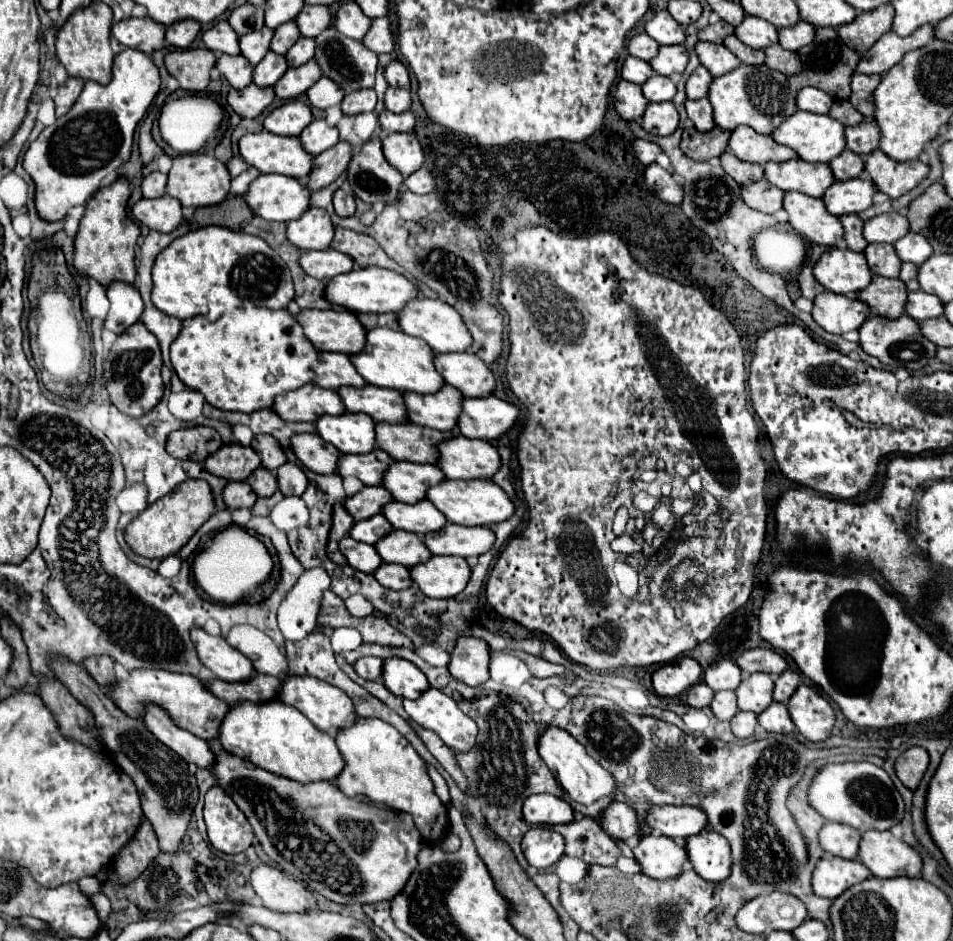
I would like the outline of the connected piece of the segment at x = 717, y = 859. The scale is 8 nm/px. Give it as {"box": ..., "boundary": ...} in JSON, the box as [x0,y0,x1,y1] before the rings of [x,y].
{"box":[687,830,731,882],"boundary":[[[707,830],[699,836],[691,836],[687,840],[687,854],[693,870],[709,880],[709,882],[723,882],[731,874],[731,848],[725,836]]]}

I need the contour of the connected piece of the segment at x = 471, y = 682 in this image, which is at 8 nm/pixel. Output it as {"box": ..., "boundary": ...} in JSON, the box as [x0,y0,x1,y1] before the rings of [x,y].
{"box":[449,636,489,686],"boundary":[[[461,636],[451,652],[449,672],[467,686],[481,686],[489,680],[489,646],[481,638]]]}

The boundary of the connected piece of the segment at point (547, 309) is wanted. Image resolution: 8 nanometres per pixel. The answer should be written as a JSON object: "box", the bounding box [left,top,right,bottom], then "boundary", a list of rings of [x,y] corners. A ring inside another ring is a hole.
{"box":[485,226,767,670],"boundary":[[[531,226],[531,228],[519,228],[519,230],[517,230],[517,232],[515,232],[515,250],[513,250],[513,252],[503,252],[503,250],[501,250],[501,248],[495,248],[495,254],[497,254],[497,258],[499,258],[499,262],[501,262],[501,272],[503,272],[503,274],[501,274],[501,286],[499,286],[499,294],[497,294],[497,300],[499,300],[499,306],[501,306],[501,308],[503,308],[503,310],[505,310],[505,312],[507,312],[507,314],[509,314],[509,342],[511,342],[511,350],[509,350],[509,358],[507,358],[507,382],[509,382],[509,388],[511,388],[511,392],[513,392],[513,394],[515,394],[515,396],[517,396],[517,398],[519,398],[519,402],[521,402],[521,404],[523,404],[523,406],[525,406],[525,408],[523,408],[523,410],[525,410],[525,416],[523,416],[523,422],[525,422],[525,428],[523,428],[523,432],[521,432],[521,434],[519,434],[519,440],[517,440],[517,460],[519,460],[519,466],[521,466],[521,490],[523,490],[523,496],[525,496],[525,500],[527,500],[527,506],[529,506],[529,524],[527,524],[527,528],[525,528],[525,530],[523,530],[523,532],[521,532],[521,534],[517,534],[517,536],[513,536],[513,538],[511,538],[511,540],[509,540],[509,544],[507,544],[507,546],[505,546],[505,550],[503,550],[503,552],[501,552],[501,556],[499,556],[499,558],[497,558],[497,562],[495,562],[495,566],[493,566],[493,570],[491,570],[491,574],[489,574],[489,580],[487,580],[487,586],[485,586],[485,596],[487,596],[487,602],[489,602],[489,604],[491,604],[491,606],[493,606],[493,608],[495,608],[495,610],[497,610],[497,612],[499,612],[499,614],[501,614],[501,616],[505,616],[505,618],[509,618],[509,620],[513,620],[513,622],[517,622],[517,624],[521,624],[521,626],[525,626],[525,628],[527,628],[527,630],[531,630],[531,632],[541,632],[541,634],[547,634],[547,636],[549,636],[549,638],[553,638],[553,640],[555,640],[555,642],[557,642],[557,644],[559,644],[559,646],[561,646],[561,650],[563,650],[563,652],[565,652],[565,654],[567,654],[567,656],[569,656],[569,658],[571,658],[571,660],[573,660],[573,662],[577,662],[577,664],[583,664],[583,666],[587,666],[587,668],[591,668],[591,670],[609,670],[609,668],[617,668],[617,666],[651,666],[651,664],[665,664],[665,662],[671,662],[671,660],[675,660],[675,658],[677,658],[677,656],[679,656],[679,654],[683,654],[683,652],[687,652],[687,650],[691,650],[691,648],[695,648],[695,646],[697,646],[697,644],[699,644],[699,642],[705,642],[705,640],[707,640],[707,638],[709,638],[709,636],[711,636],[711,634],[713,634],[713,630],[715,630],[715,629],[716,629],[716,628],[717,628],[717,626],[719,626],[719,622],[721,622],[721,620],[723,620],[723,618],[725,618],[725,616],[727,616],[727,614],[731,614],[731,612],[735,612],[735,610],[737,610],[737,608],[741,608],[741,606],[743,606],[743,604],[745,604],[745,602],[747,602],[747,600],[749,600],[749,596],[751,596],[751,590],[753,590],[753,566],[755,566],[755,562],[757,562],[757,560],[759,560],[759,556],[761,556],[761,548],[763,548],[763,540],[765,540],[765,526],[767,526],[767,504],[765,504],[765,496],[763,496],[763,486],[765,486],[765,476],[767,476],[767,466],[765,466],[765,462],[763,462],[763,458],[761,458],[761,456],[759,456],[759,450],[757,450],[757,442],[759,442],[759,428],[757,428],[757,424],[755,424],[755,418],[753,418],[753,416],[751,416],[751,414],[749,414],[749,410],[747,410],[747,400],[745,400],[745,366],[743,366],[743,348],[741,348],[741,342],[739,342],[739,336],[737,336],[737,332],[735,332],[735,328],[733,328],[733,324],[731,324],[731,322],[729,322],[729,320],[727,320],[727,318],[725,318],[725,316],[723,316],[723,314],[721,314],[721,312],[719,312],[719,310],[715,310],[715,308],[713,308],[713,306],[711,306],[711,304],[709,304],[709,302],[707,302],[707,300],[705,300],[705,296],[703,296],[703,294],[701,294],[701,292],[699,292],[699,290],[697,290],[697,288],[691,288],[691,286],[683,286],[683,284],[679,284],[679,282],[675,282],[675,280],[669,280],[669,278],[665,278],[665,276],[659,276],[659,274],[655,274],[655,272],[649,272],[649,270],[645,270],[645,268],[643,268],[643,266],[639,266],[639,264],[637,264],[637,262],[635,262],[635,258],[633,258],[633,256],[631,256],[631,252],[629,252],[629,248],[627,248],[627,244],[625,244],[625,242],[623,242],[623,240],[621,240],[621,238],[619,238],[619,236],[617,236],[617,234],[613,234],[613,232],[607,232],[607,230],[599,230],[599,232],[595,232],[595,234],[593,234],[593,236],[587,236],[587,238],[563,238],[563,236],[559,236],[559,234],[555,234],[555,232],[551,232],[551,230],[549,230],[549,228],[545,228],[545,226]],[[653,444],[657,444],[657,446],[663,446],[663,448],[667,448],[667,450],[669,450],[669,452],[673,452],[673,454],[675,454],[675,456],[677,456],[677,460],[683,460],[683,462],[687,462],[687,464],[689,464],[689,466],[691,466],[691,468],[693,468],[693,472],[697,472],[697,474],[699,474],[699,476],[701,476],[701,478],[703,478],[703,488],[705,488],[705,490],[707,490],[707,492],[709,492],[709,494],[711,494],[711,496],[715,496],[715,498],[717,498],[717,502],[719,502],[719,504],[721,504],[721,512],[719,512],[719,520],[717,520],[717,534],[719,534],[719,538],[727,538],[727,540],[725,540],[725,542],[729,542],[729,544],[727,544],[727,546],[733,546],[733,548],[727,548],[727,550],[725,550],[725,548],[721,548],[721,552],[725,552],[725,556],[719,556],[719,568],[715,568],[715,570],[717,570],[717,572],[715,572],[715,574],[713,574],[713,576],[707,576],[707,582],[705,582],[705,584],[701,584],[701,590],[703,590],[703,596],[697,596],[697,598],[695,598],[695,600],[693,600],[693,604],[689,604],[689,602],[685,602],[685,604],[687,604],[687,606],[685,606],[685,604],[683,604],[683,606],[681,606],[681,608],[683,608],[683,610],[681,610],[681,608],[679,608],[679,610],[669,610],[669,600],[667,600],[667,604],[665,604],[665,600],[663,600],[663,596],[661,596],[661,600],[653,600],[653,598],[647,598],[647,594],[645,594],[645,596],[643,596],[643,598],[639,598],[639,600],[631,600],[631,602],[629,602],[629,600],[627,600],[627,598],[625,598],[625,596],[623,596],[623,594],[621,594],[621,592],[619,592],[619,588],[617,588],[617,580],[615,580],[615,574],[613,574],[613,566],[609,566],[609,564],[611,564],[611,560],[613,560],[613,554],[611,554],[611,548],[609,548],[609,544],[611,544],[611,540],[613,540],[613,538],[615,538],[615,534],[613,534],[613,530],[611,530],[611,526],[613,526],[613,516],[615,516],[615,512],[617,512],[617,508],[621,508],[621,506],[627,506],[627,508],[631,508],[631,504],[633,504],[633,482],[631,482],[631,480],[633,480],[633,474],[635,474],[635,472],[637,472],[637,470],[641,470],[641,468],[643,468],[643,462],[645,462],[645,454],[651,454],[651,450],[653,450]],[[613,482],[617,482],[617,484],[619,484],[619,492],[617,492],[617,496],[613,496],[613,498],[611,498],[611,494],[609,494],[609,488],[611,488],[611,484],[613,484]]]}

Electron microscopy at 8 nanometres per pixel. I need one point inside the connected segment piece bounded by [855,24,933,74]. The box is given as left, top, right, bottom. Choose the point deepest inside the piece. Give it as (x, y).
(887, 51)

